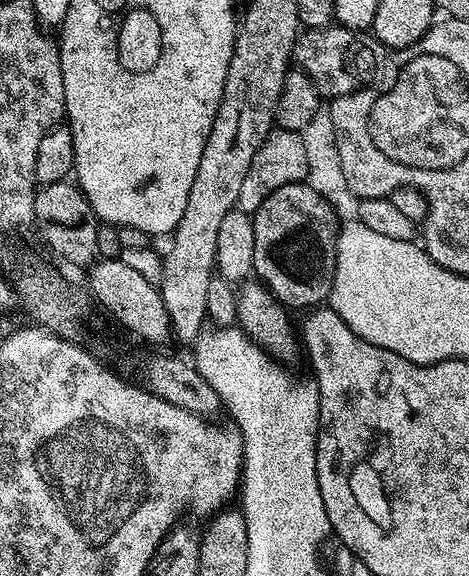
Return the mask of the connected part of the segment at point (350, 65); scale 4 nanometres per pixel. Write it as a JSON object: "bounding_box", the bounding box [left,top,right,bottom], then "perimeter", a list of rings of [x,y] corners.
{"bounding_box":[295,25,387,100],"perimeter":[[[330,25],[311,27],[298,34],[295,63],[314,83],[321,97],[329,95],[330,100],[335,100],[340,95],[350,95],[370,86],[382,74],[385,55],[387,48],[369,31],[353,31],[349,27]]]}

